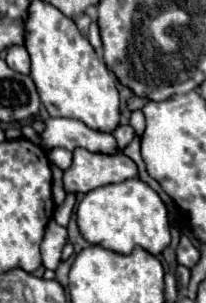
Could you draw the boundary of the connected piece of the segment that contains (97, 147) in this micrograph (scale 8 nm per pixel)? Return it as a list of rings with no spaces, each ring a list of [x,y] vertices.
[[[48,119],[46,121],[46,131],[40,135],[42,145],[46,149],[56,149],[64,147],[68,151],[74,151],[78,147],[90,149],[92,153],[122,153],[118,149],[118,143],[110,133],[102,133],[98,129],[90,129],[86,123],[78,119]]]

